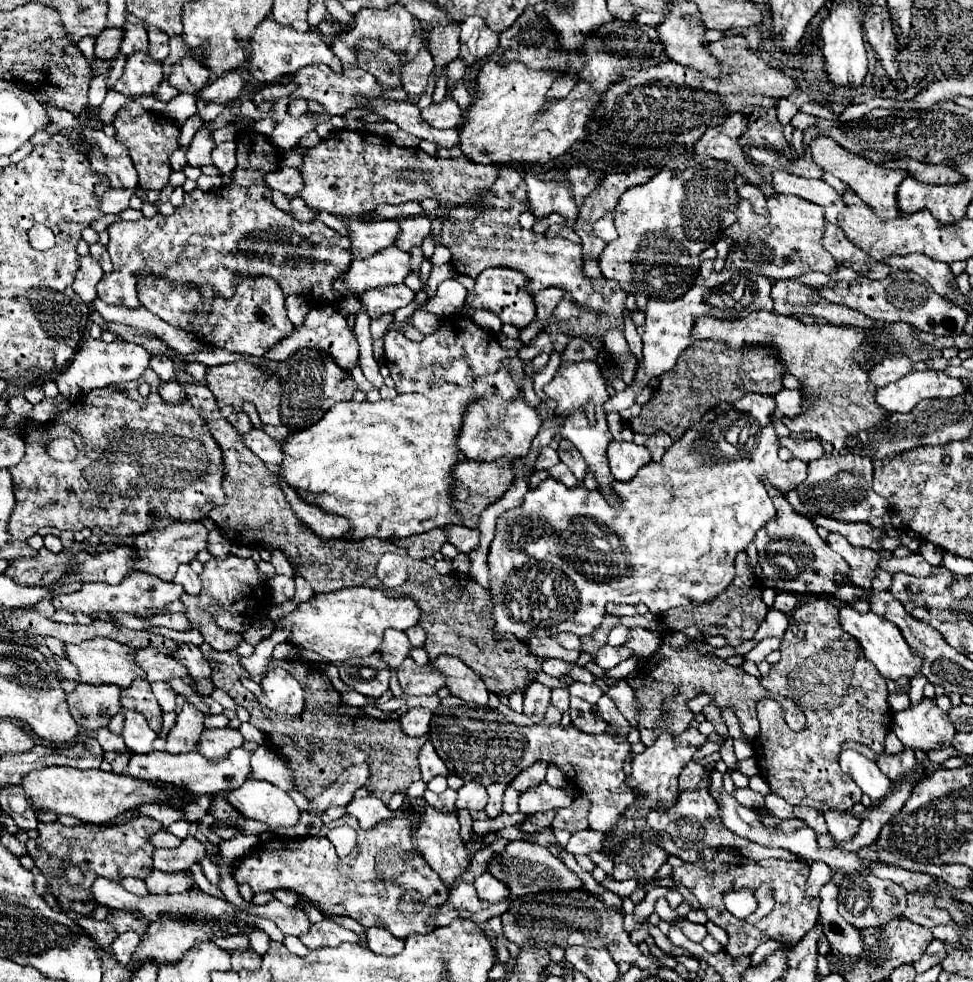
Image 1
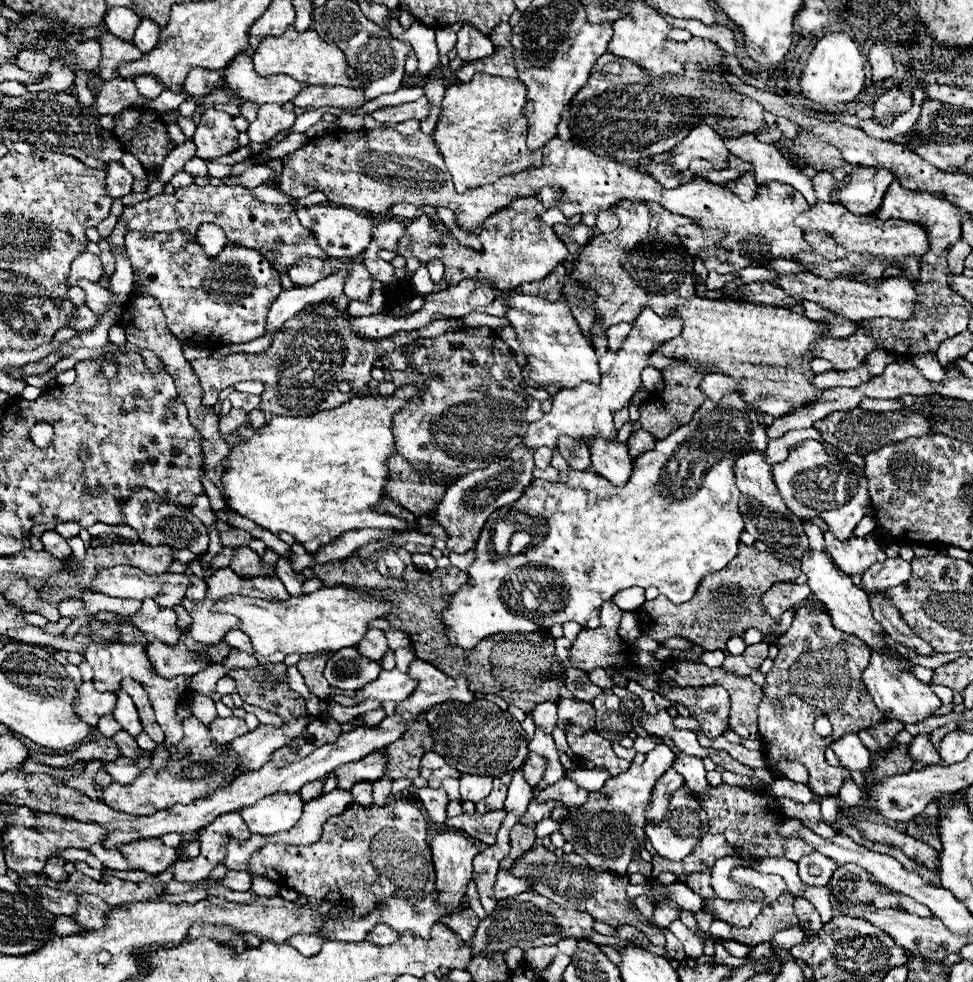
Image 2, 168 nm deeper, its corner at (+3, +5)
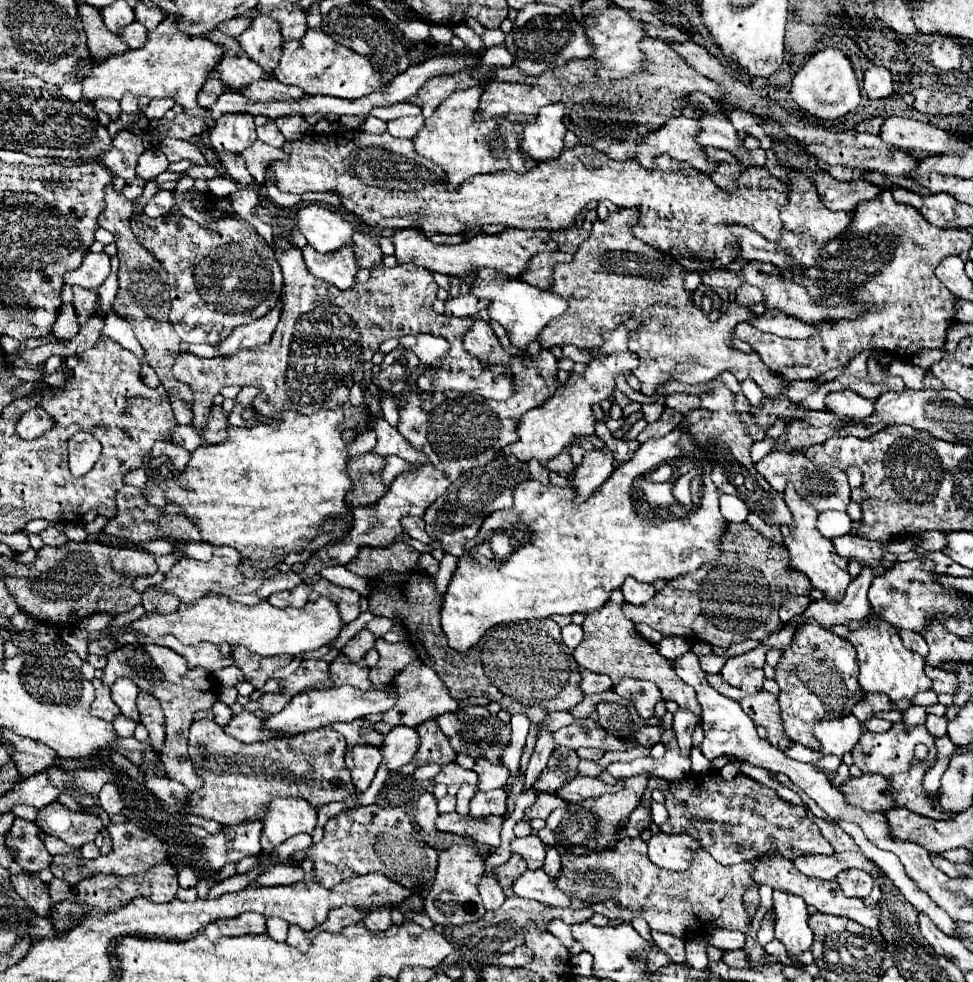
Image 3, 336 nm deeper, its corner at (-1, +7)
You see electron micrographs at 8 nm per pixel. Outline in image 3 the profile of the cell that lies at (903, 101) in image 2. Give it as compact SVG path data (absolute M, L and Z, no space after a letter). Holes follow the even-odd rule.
M870 118L870 120L864 120L864 122L860 122L854 130L856 132L870 132L870 134L878 134L880 132L880 126L884 124L884 118Z

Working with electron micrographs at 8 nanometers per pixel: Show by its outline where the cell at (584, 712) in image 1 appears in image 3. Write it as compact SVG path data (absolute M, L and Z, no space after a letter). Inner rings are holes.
M552 712L552 714L548 714L548 718L544 718L544 722L542 724L538 724L538 728L548 728L548 730L560 730L560 728L564 728L564 726L570 726L572 722L574 722L576 718L572 716L572 712Z

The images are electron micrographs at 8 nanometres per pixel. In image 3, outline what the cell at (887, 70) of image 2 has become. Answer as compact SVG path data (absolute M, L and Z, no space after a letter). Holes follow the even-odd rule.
M872 66L864 72L864 90L868 98L884 98L894 92L892 72L884 66Z

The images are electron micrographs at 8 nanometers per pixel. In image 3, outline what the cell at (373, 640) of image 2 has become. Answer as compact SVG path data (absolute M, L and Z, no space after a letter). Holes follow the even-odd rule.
M360 630L352 640L348 640L348 644L342 648L342 652L352 660L352 662L360 662L368 650L372 650L376 646L376 636L370 630Z

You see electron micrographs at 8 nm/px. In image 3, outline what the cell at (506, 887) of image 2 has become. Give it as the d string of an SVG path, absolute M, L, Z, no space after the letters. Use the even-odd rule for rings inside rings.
M540 868L540 870L526 870L516 878L512 884L512 892L520 898L538 900L550 906L568 906L570 900L564 892L558 890L558 886L552 882L552 878Z

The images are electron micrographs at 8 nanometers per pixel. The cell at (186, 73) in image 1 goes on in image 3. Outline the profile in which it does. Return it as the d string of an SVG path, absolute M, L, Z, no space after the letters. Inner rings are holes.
M212 76L208 78L208 82L202 86L200 94L198 94L198 104L204 108L210 108L214 104L214 100L224 92L224 84L220 82L220 78Z

